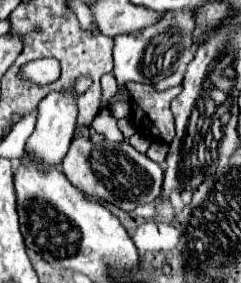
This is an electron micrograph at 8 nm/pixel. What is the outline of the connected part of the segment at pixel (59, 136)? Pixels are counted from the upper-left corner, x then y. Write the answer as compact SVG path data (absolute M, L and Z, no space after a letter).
M79 78L79 82L75 82L75 90L71 90L71 94L57 94L57 92L53 92L53 94L47 94L43 98L43 102L39 102L39 120L37 120L37 126L35 126L33 134L27 140L27 148L25 150L33 158L37 158L43 168L59 166L59 162L67 154L71 138L75 134L75 122L77 122L75 92L81 94L83 90L87 90L87 86L91 86L91 78Z

